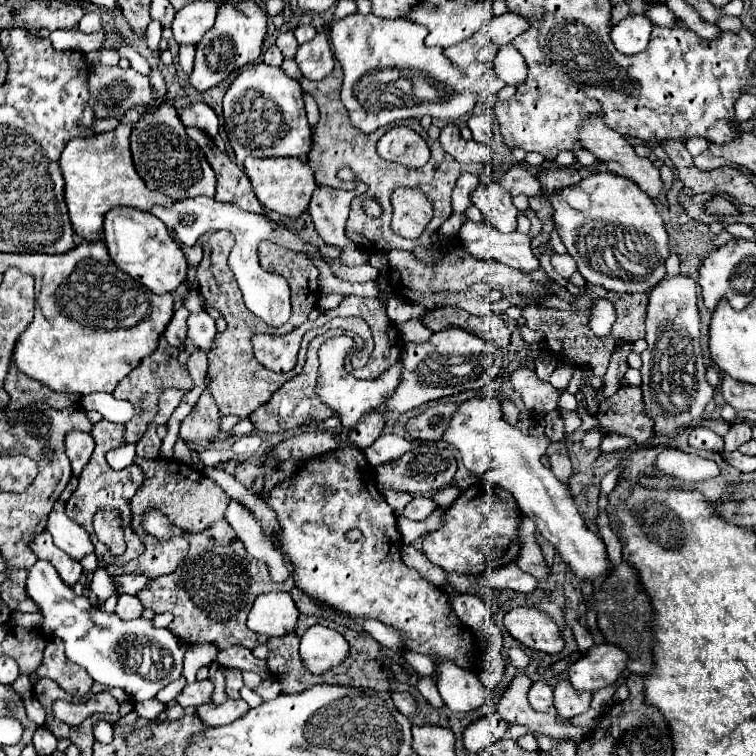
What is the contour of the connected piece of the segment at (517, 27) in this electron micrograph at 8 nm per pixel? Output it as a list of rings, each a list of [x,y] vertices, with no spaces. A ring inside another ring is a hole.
[[[511,12],[493,16],[485,26],[487,38],[497,44],[509,44],[509,40],[517,38],[521,32],[527,32],[527,28],[529,28],[529,20],[525,16],[511,14]]]

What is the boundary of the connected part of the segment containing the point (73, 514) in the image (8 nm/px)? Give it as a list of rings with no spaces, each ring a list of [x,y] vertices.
[[[97,454],[97,456],[103,456],[103,460],[99,458],[93,458],[89,460],[89,464],[83,468],[81,472],[81,478],[79,478],[79,488],[71,494],[71,498],[67,500],[67,506],[65,506],[65,512],[71,520],[75,520],[77,524],[81,524],[89,534],[91,534],[91,520],[93,520],[93,514],[95,510],[99,508],[117,508],[121,510],[121,514],[127,514],[123,516],[123,528],[125,528],[125,536],[127,534],[133,534],[131,532],[131,506],[129,506],[129,500],[131,496],[135,494],[135,490],[141,486],[143,482],[143,472],[139,466],[131,464],[127,466],[125,470],[121,472],[115,472],[113,468],[109,468],[107,460],[105,460],[105,454]]]

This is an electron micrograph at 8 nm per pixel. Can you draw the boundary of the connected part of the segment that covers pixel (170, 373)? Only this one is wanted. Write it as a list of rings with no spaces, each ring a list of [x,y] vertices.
[[[165,338],[159,340],[159,348],[157,352],[153,352],[149,358],[145,358],[127,378],[123,378],[113,396],[117,400],[129,400],[133,406],[135,406],[135,416],[125,424],[125,442],[127,444],[135,444],[143,432],[147,430],[147,426],[151,424],[151,420],[155,418],[157,414],[157,400],[159,400],[159,394],[167,388],[179,388],[179,390],[191,390],[193,388],[193,382],[191,382],[191,376],[189,372],[179,364],[177,360],[179,356],[179,348],[173,348],[167,344]]]

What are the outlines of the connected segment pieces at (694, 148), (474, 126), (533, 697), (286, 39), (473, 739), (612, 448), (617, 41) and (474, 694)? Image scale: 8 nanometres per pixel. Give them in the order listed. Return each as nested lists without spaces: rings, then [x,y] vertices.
[[[689,138],[687,140],[687,150],[689,150],[691,156],[699,156],[707,148],[709,148],[709,142],[705,138]]]
[[[485,114],[473,115],[467,122],[472,139],[490,145],[494,136],[495,119]]]
[[[535,682],[529,690],[529,704],[537,712],[553,712],[553,688],[547,682]]]
[[[283,32],[283,34],[279,34],[277,40],[275,40],[275,46],[283,52],[283,56],[295,58],[295,52],[297,52],[297,40],[295,40],[293,32]]]
[[[491,714],[491,716],[475,720],[463,732],[465,752],[467,754],[479,754],[487,746],[491,746],[491,744],[499,742],[501,738],[505,738],[507,730],[509,730],[509,724],[499,714]]]
[[[609,434],[607,438],[603,438],[601,442],[601,450],[607,454],[607,452],[619,452],[619,450],[627,450],[635,444],[633,438],[629,436],[621,436],[621,434]]]
[[[627,16],[611,30],[611,42],[621,54],[639,54],[647,48],[653,24],[645,16]]]
[[[441,662],[437,666],[437,688],[439,688],[439,694],[445,702],[445,706],[451,712],[475,712],[487,704],[489,692],[483,688],[479,676],[481,674],[477,674],[477,672],[465,672],[463,668],[455,666],[453,662],[445,662],[445,664]]]

